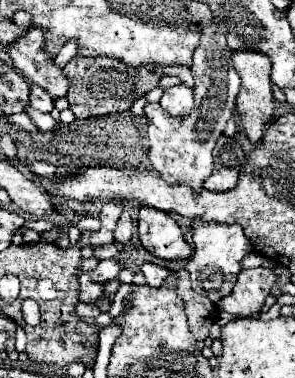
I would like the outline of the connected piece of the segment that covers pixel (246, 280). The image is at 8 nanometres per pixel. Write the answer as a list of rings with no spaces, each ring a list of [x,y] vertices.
[[[258,267],[242,270],[229,297],[223,297],[219,307],[227,313],[247,317],[255,311],[261,311],[265,297],[271,293],[277,275],[272,269]]]

